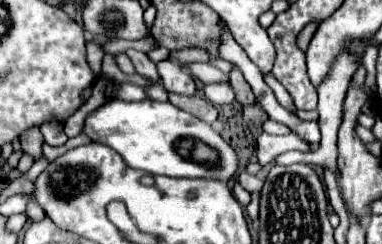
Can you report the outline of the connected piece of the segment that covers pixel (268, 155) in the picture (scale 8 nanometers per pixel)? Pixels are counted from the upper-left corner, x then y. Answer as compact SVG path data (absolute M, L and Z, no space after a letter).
M261 133L257 137L257 161L259 165L267 165L271 163L277 155L285 153L285 151L303 151L307 153L311 147L305 139L301 139L297 133L289 133L289 135L269 135L269 133Z

